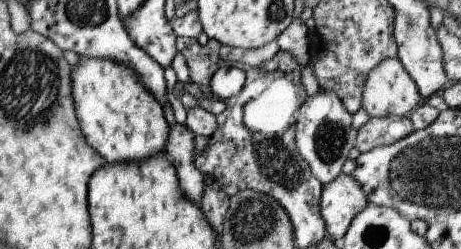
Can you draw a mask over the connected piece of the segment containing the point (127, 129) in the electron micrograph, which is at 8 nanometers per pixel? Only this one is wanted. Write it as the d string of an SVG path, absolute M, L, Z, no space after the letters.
M79 57L79 63L71 69L71 93L73 103L77 109L77 119L87 143L95 150L106 163L131 163L155 157L159 153L166 153L167 137L169 137L170 123L165 120L163 106L153 91L145 89L141 79L137 77L135 69L121 65L119 61L111 59L97 59L97 57Z

